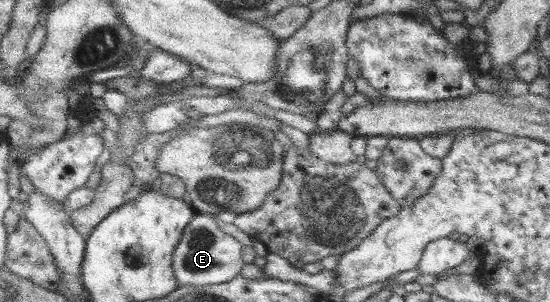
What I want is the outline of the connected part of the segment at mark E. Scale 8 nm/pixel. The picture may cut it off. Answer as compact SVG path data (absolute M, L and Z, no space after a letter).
M196 213L192 222L184 231L182 242L178 244L172 260L172 269L175 270L176 279L182 286L206 286L224 284L243 274L244 259L242 257L243 245L232 235L224 233L214 215Z

